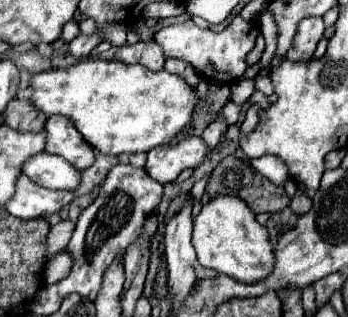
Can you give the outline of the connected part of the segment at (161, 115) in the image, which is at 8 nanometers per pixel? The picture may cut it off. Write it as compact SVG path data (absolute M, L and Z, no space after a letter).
M80 60L74 66L66 68L50 68L48 72L40 72L32 76L30 88L34 90L32 94L32 104L52 116L52 114L62 114L66 118L72 118L74 126L82 134L82 138L96 148L102 154L134 154L134 152L148 152L156 146L168 144L184 126L190 124L192 112L196 108L198 96L194 88L190 88L180 76L168 74L168 72L152 72L140 64L128 66L118 60Z

